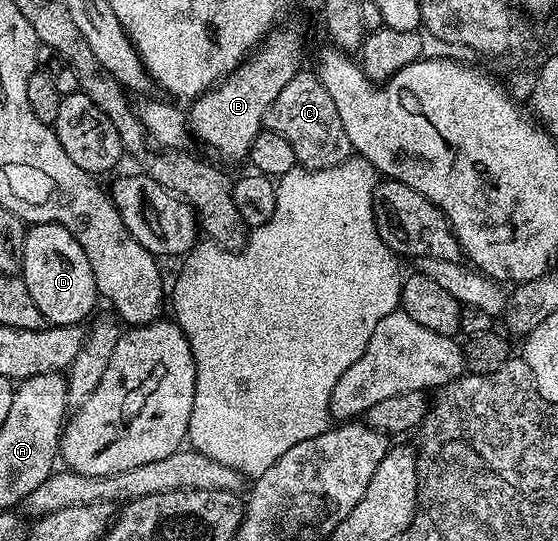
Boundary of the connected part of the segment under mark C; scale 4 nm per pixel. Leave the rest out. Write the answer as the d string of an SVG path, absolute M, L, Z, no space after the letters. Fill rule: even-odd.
M313 71L296 73L291 83L279 91L279 99L275 99L267 111L264 128L270 133L283 135L283 139L291 143L291 151L295 151L298 166L303 169L330 169L351 155L347 131L343 131L343 119L339 119L339 111L335 111L327 87Z

